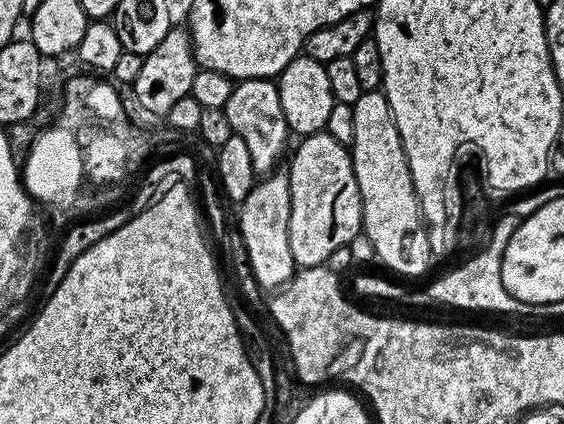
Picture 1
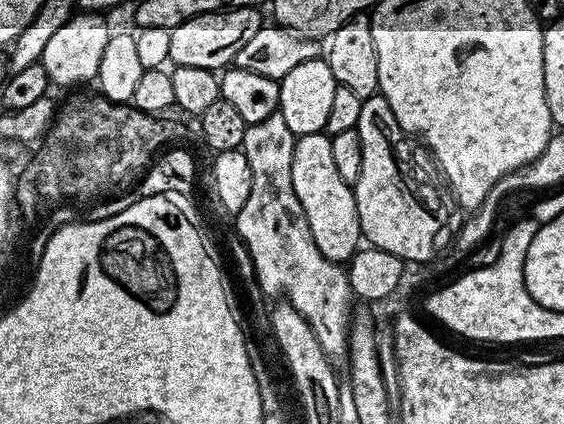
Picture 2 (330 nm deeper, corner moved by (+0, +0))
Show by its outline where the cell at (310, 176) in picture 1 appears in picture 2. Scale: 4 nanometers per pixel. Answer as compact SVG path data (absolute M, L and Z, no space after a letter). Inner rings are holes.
M315 132L299 137L294 146L294 166L292 167L294 194L302 202L314 246L326 259L343 265L352 259L362 244L360 219L353 185L345 182L342 174L334 166L334 157L330 150L330 139L324 132Z

